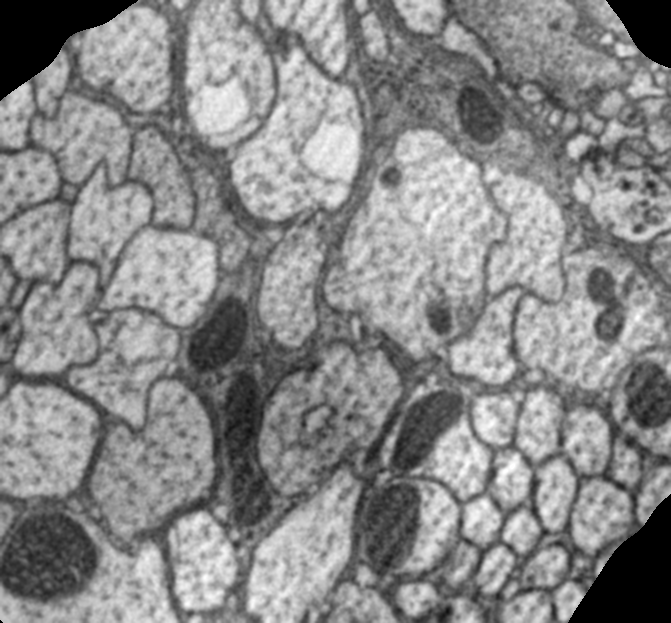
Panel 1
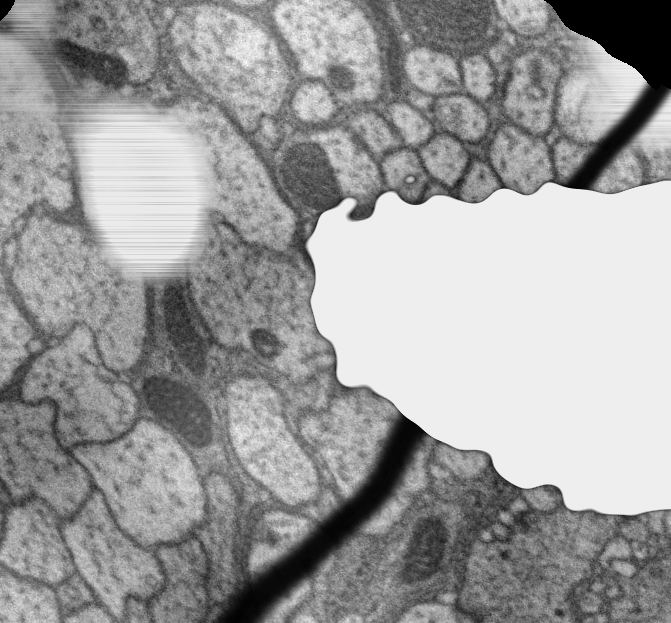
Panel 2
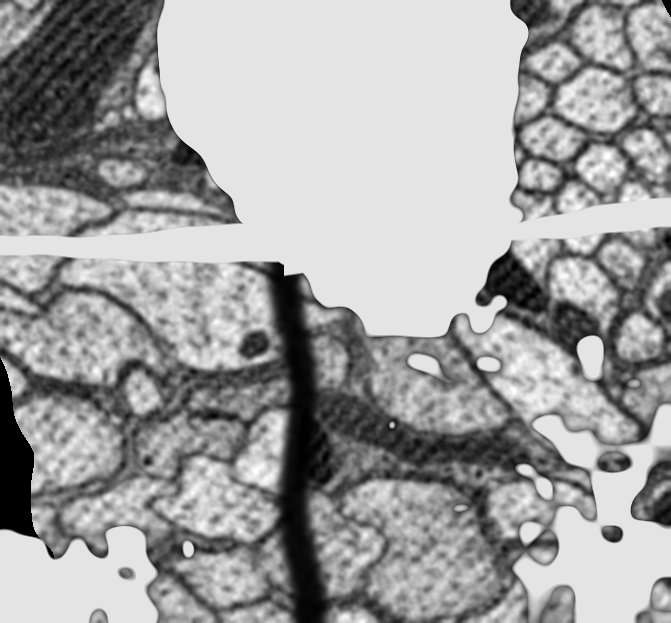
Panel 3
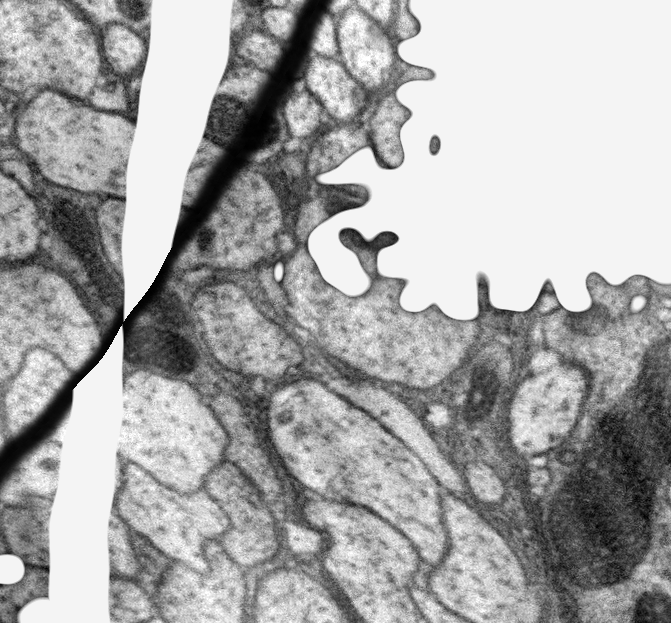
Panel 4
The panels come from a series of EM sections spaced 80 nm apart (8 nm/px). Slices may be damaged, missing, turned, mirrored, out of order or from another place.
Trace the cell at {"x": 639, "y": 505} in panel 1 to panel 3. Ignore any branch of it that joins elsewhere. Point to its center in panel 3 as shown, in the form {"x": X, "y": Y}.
{"x": 597, "y": 30}

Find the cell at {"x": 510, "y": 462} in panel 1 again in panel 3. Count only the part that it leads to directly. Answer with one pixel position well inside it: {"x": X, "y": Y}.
{"x": 541, "y": 176}

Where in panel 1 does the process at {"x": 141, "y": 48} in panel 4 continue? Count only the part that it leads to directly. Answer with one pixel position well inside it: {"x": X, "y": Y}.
{"x": 415, "y": 598}

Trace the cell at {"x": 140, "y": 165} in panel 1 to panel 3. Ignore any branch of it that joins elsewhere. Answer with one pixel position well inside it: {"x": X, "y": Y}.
{"x": 160, "y": 444}

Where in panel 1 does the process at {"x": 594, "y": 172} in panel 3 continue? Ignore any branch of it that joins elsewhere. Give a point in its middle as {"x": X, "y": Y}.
{"x": 522, "y": 529}

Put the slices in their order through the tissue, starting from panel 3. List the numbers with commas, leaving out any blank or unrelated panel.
3, 4, 2, 1

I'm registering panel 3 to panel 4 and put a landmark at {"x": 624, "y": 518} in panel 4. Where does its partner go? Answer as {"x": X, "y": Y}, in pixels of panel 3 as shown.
{"x": 35, "y": 68}

